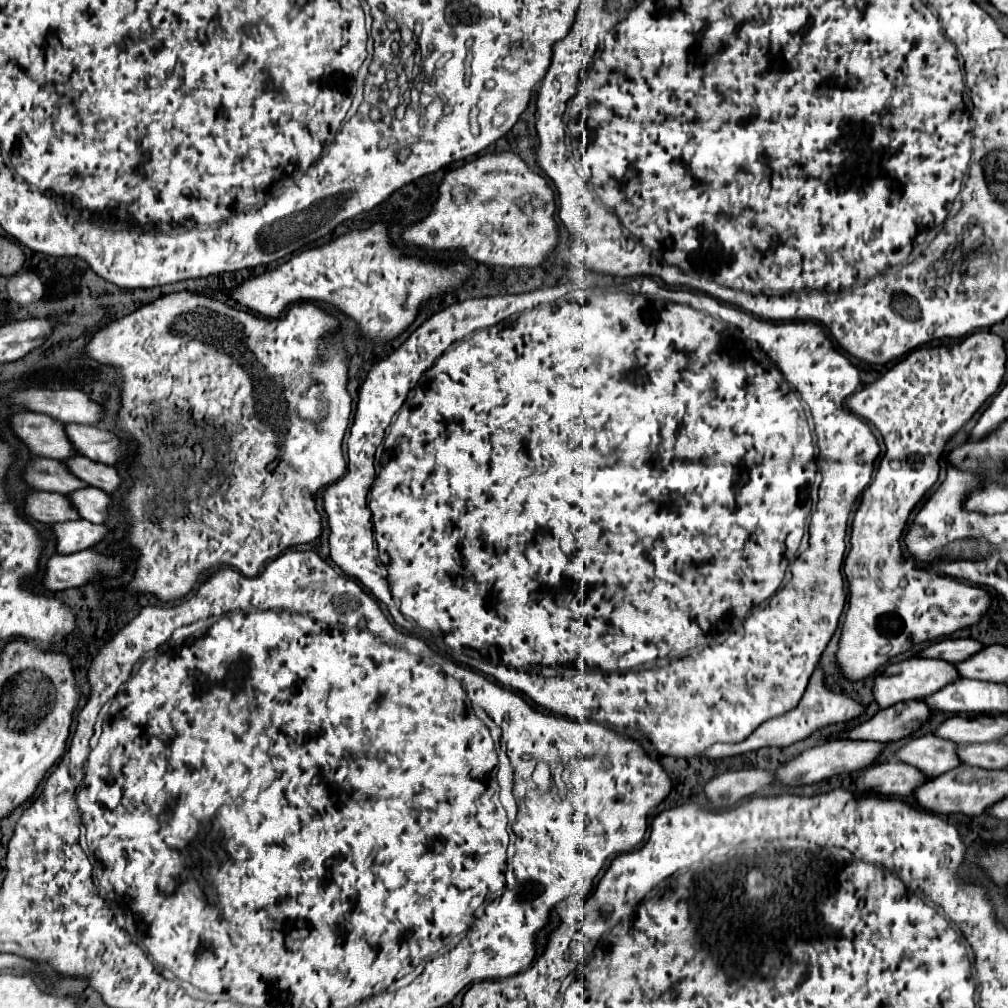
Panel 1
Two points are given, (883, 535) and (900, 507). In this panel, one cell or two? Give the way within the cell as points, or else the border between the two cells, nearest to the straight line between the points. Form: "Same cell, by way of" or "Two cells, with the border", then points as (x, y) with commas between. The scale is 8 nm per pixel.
Same cell, by way of (898, 522)

